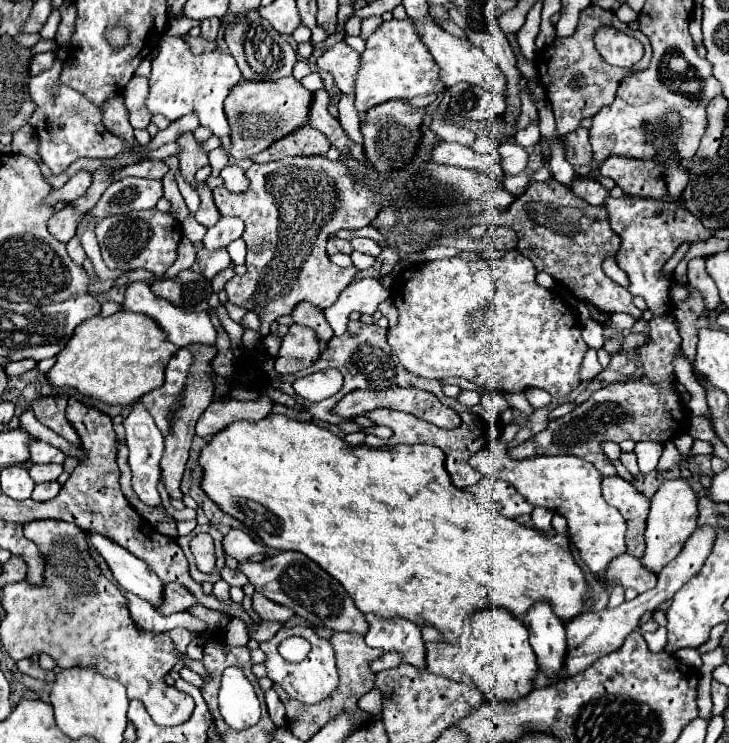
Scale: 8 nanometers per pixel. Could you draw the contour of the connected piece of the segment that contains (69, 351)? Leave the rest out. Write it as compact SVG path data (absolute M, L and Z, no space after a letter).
M119 311L111 317L97 315L75 329L69 345L57 355L57 363L47 377L59 389L73 387L105 403L131 405L163 385L165 367L177 351L179 349L165 339L161 327L141 313Z

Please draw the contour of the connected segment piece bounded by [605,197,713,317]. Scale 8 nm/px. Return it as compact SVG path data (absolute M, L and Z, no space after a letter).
M621 197L621 199L607 199L607 219L611 229L619 235L621 247L617 251L617 265L629 277L629 293L641 295L649 311L657 315L665 315L673 311L673 301L669 297L671 275L663 273L665 263L673 257L673 253L683 243L707 241L713 237L713 231L701 227L701 221L693 217L687 209L677 207L673 201L661 199L643 199L643 197Z

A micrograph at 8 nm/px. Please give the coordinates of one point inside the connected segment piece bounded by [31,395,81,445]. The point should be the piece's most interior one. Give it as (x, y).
(50, 411)

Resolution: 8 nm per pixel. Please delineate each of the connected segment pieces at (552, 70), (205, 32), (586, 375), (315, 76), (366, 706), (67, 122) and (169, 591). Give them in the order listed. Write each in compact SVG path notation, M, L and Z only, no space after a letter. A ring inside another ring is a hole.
M595 5L587 7L581 13L581 19L579 19L579 25L577 25L575 33L571 37L567 37L567 39L557 37L549 47L545 47L541 51L541 55L539 55L541 63L537 63L539 79L541 79L541 83L543 83L545 91L547 91L547 99L551 103L551 107L553 107L559 137L565 137L567 133L575 131L579 127L581 119L593 117L601 107L609 105L615 99L615 91L617 91L619 83L631 72L629 68L620 68L607 64L596 50L593 35L601 27L617 27L619 31L623 31L627 35L635 35L635 39L641 41L643 47L645 47L645 55L635 67L637 67L637 71L643 71L645 67L649 67L651 43L641 31L633 33L625 23L621 23L617 19L617 15L613 11L605 11L601 7L595 7ZM573 79L581 79L581 89L573 87Z
M205 19L201 21L201 37L205 37L207 41L213 41L219 33L221 27L221 19Z
M589 349L589 351L585 353L583 363L581 363L581 383L595 379L601 371L603 371L603 367L601 367L599 361L597 361L597 353Z
M310 73L300 82L306 89L311 92L315 92L324 88L323 81L318 73Z
M372 689L359 699L358 706L361 710L371 714L374 719L380 719L382 709L381 694L376 689Z
M57 46L52 50L56 58L53 67L49 71L43 71L43 73L31 77L27 83L29 95L31 95L33 103L37 105L33 115L29 117L29 125L37 133L39 155L41 155L43 163L51 169L53 175L63 173L73 161L77 161L81 157L111 159L111 157L131 149L129 143L125 143L121 137L117 137L105 129L105 125L101 123L101 109L95 103L89 103L89 99L85 99L85 95L77 95L77 91L73 91L66 85L57 85L55 97L49 93L49 87L57 83L62 71L63 61L57 56L59 48Z
M167 583L165 595L163 595L163 605L157 607L157 611L161 615L169 615L169 613L177 613L177 611L189 611L193 605L197 605L197 599L189 589L185 589L179 583Z

